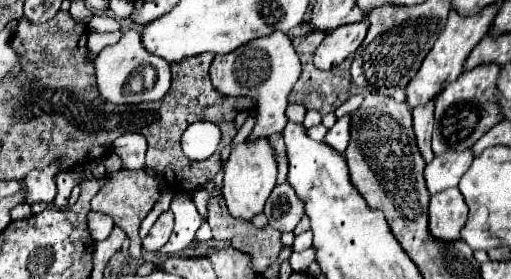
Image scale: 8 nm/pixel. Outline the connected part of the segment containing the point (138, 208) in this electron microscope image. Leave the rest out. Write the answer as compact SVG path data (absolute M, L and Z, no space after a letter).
M118 170L102 176L102 188L92 198L92 210L112 216L112 220L128 234L130 240L130 248L126 254L128 262L138 262L142 258L142 240L138 236L138 228L164 190L166 190L166 182L148 174L146 170Z

